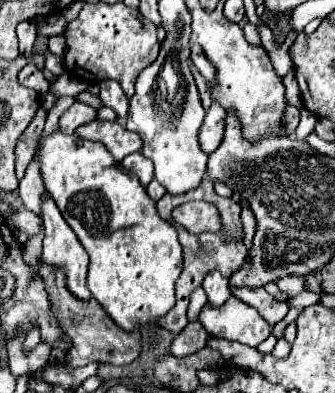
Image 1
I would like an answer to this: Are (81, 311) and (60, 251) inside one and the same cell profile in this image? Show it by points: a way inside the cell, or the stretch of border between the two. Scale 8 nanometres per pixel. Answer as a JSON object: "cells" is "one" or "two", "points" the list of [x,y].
{"cells":"two","points":[[42,255],[42,259],[47,264],[66,270],[66,283],[70,293],[84,301],[90,300],[92,297]]}

